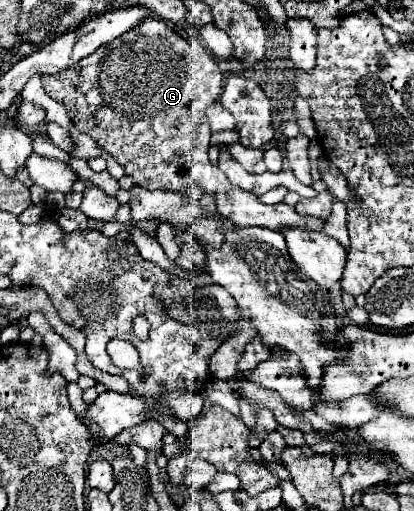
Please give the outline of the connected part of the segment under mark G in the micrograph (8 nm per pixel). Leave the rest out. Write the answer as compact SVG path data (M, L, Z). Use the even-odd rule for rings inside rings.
M147 17L145 21L141 21L141 25L133 27L129 33L123 33L109 45L103 45L63 73L43 75L43 87L51 99L67 109L75 129L89 135L101 145L103 151L113 155L117 163L123 165L125 173L135 179L135 185L141 185L149 191L185 191L189 183L197 183L203 187L203 193L213 193L217 197L217 213L239 227L261 225L273 231L281 231L283 227L303 227L307 231L323 229L321 219L301 217L293 207L285 203L261 203L253 193L245 193L243 189L231 185L225 173L209 163L207 153L211 147L211 129L205 109L219 99L223 91L223 73L219 71L219 65L215 63L209 49L201 47L197 39L189 41L181 37L163 19Z

